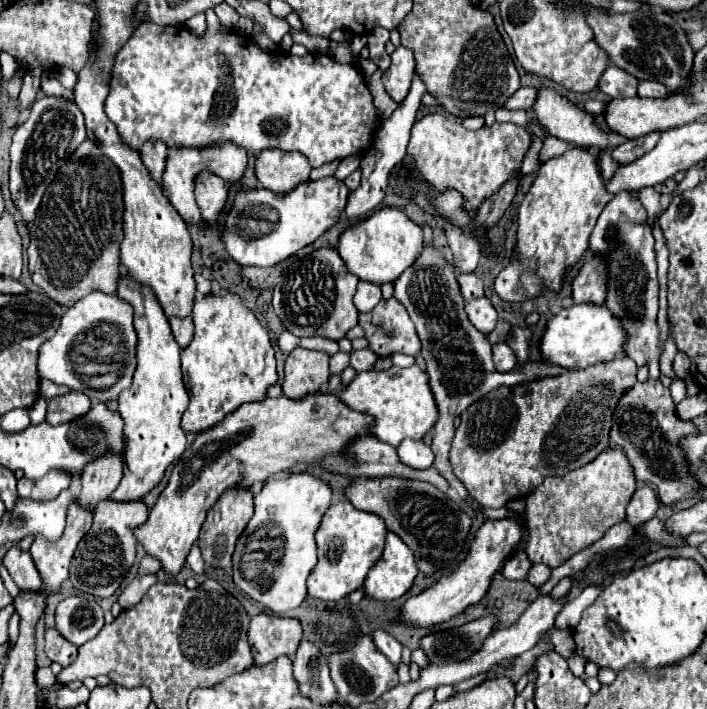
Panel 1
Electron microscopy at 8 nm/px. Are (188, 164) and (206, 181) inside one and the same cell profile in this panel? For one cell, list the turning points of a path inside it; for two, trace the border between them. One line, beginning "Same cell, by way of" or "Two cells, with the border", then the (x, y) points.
Two cells, with the border (203, 222), (194, 193), (194, 181), (197, 174), (208, 170), (214, 172), (219, 178), (222, 178), (229, 184)

